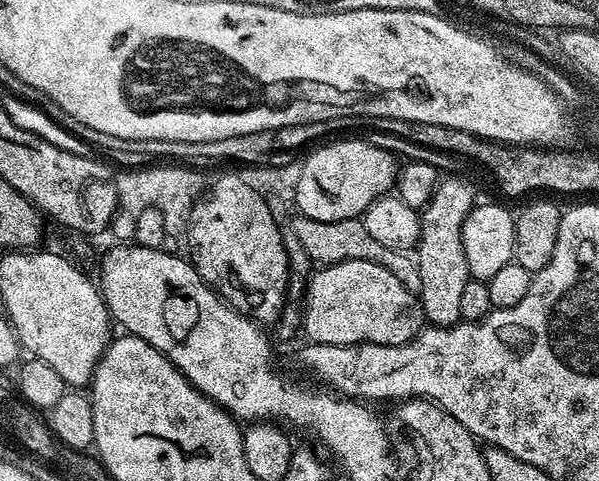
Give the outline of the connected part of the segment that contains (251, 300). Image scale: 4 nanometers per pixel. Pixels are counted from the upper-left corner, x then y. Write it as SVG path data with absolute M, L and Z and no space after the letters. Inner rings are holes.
M241 174L235 176L217 176L214 179L209 196L198 204L197 210L189 214L187 241L193 269L212 286L217 295L222 296L237 311L249 316L262 326L272 325L281 317L285 305L285 291L289 289L289 259L279 238L279 226L271 218L268 199L260 196L244 182Z

